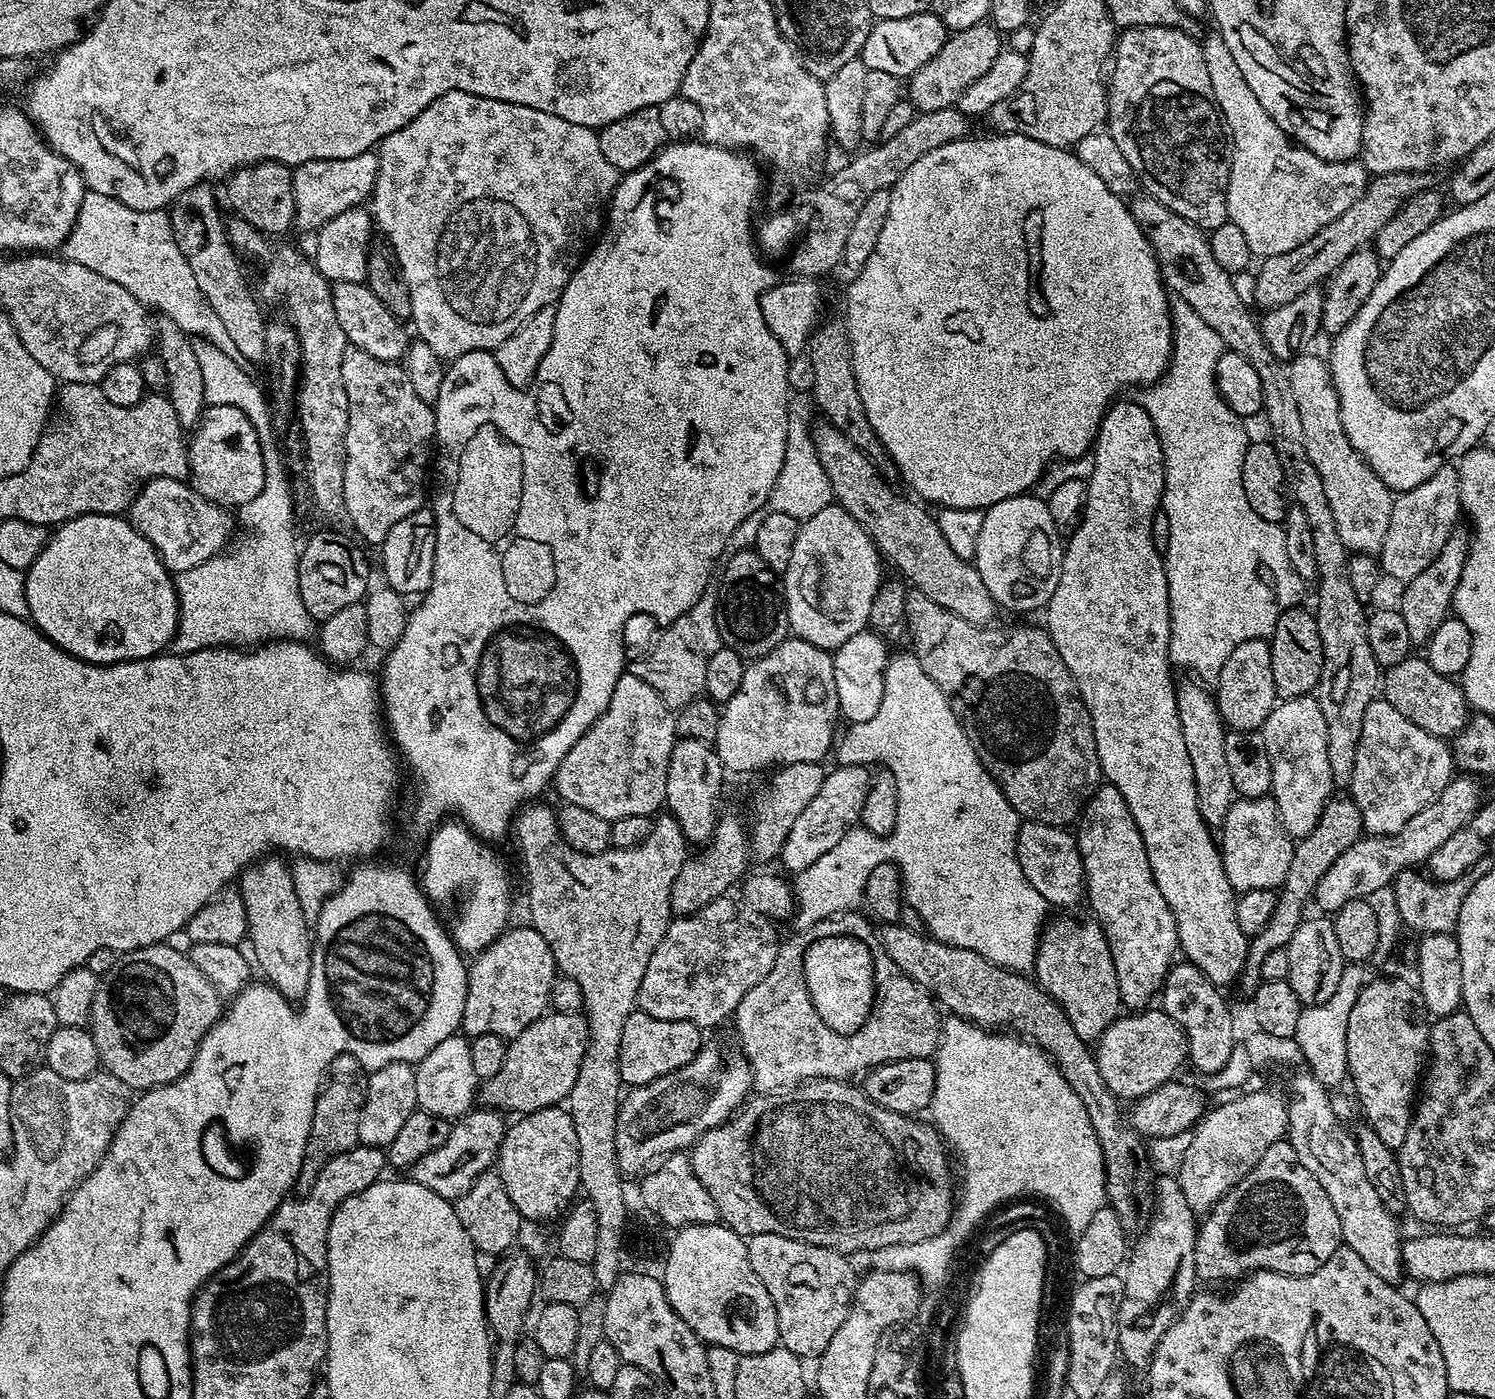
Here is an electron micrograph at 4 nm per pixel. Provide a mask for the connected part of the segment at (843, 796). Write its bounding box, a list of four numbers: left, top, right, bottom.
[778,764,874,874]

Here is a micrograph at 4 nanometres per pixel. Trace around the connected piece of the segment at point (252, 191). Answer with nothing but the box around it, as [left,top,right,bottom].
[227,160,296,234]

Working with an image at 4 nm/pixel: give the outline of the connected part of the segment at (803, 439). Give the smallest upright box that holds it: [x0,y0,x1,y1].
[770,395,834,521]

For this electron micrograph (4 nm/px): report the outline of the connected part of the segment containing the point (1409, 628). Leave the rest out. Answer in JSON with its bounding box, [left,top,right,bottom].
[1398,531,1470,645]

